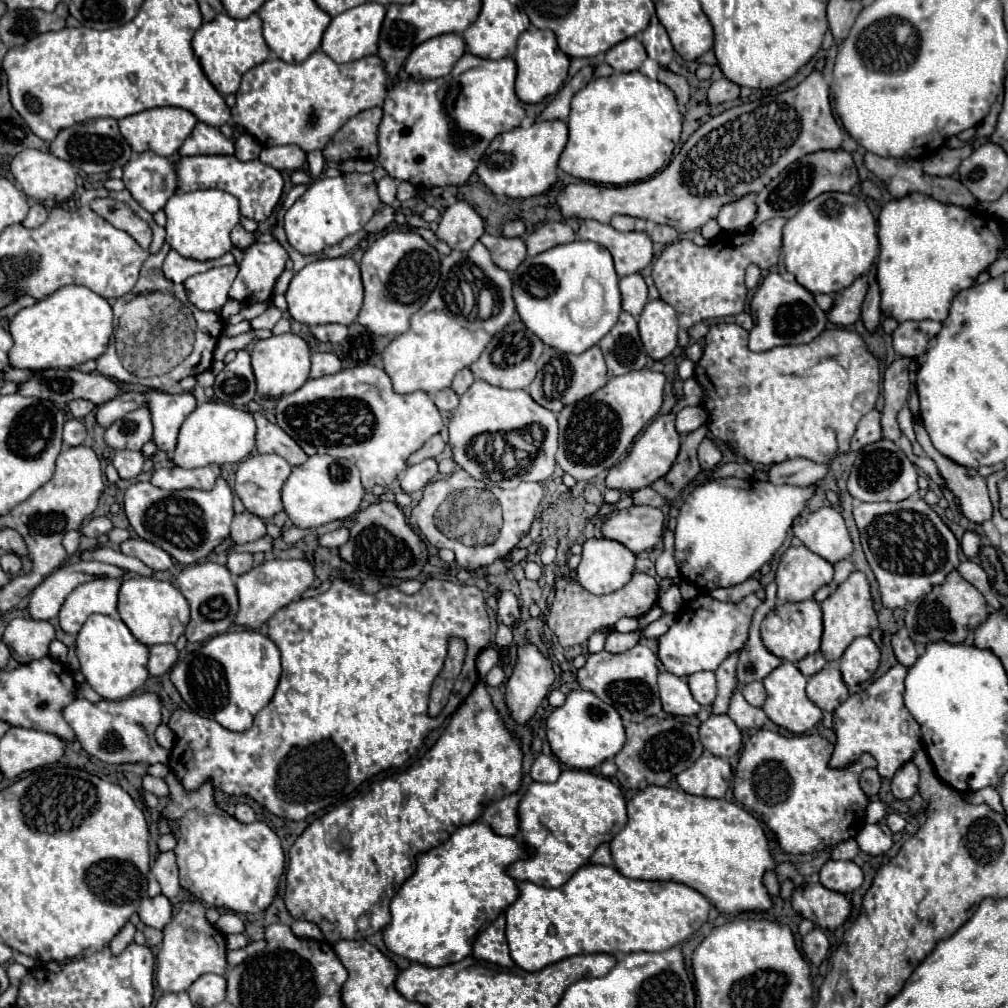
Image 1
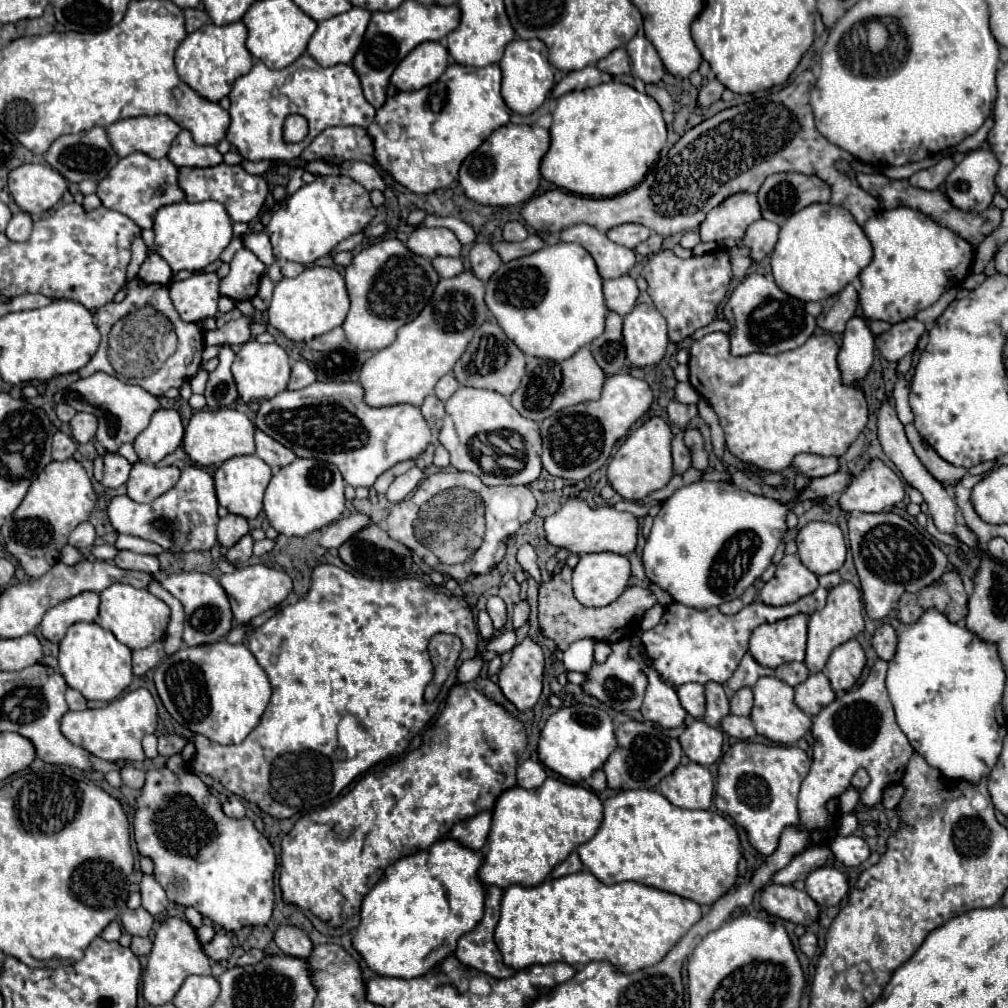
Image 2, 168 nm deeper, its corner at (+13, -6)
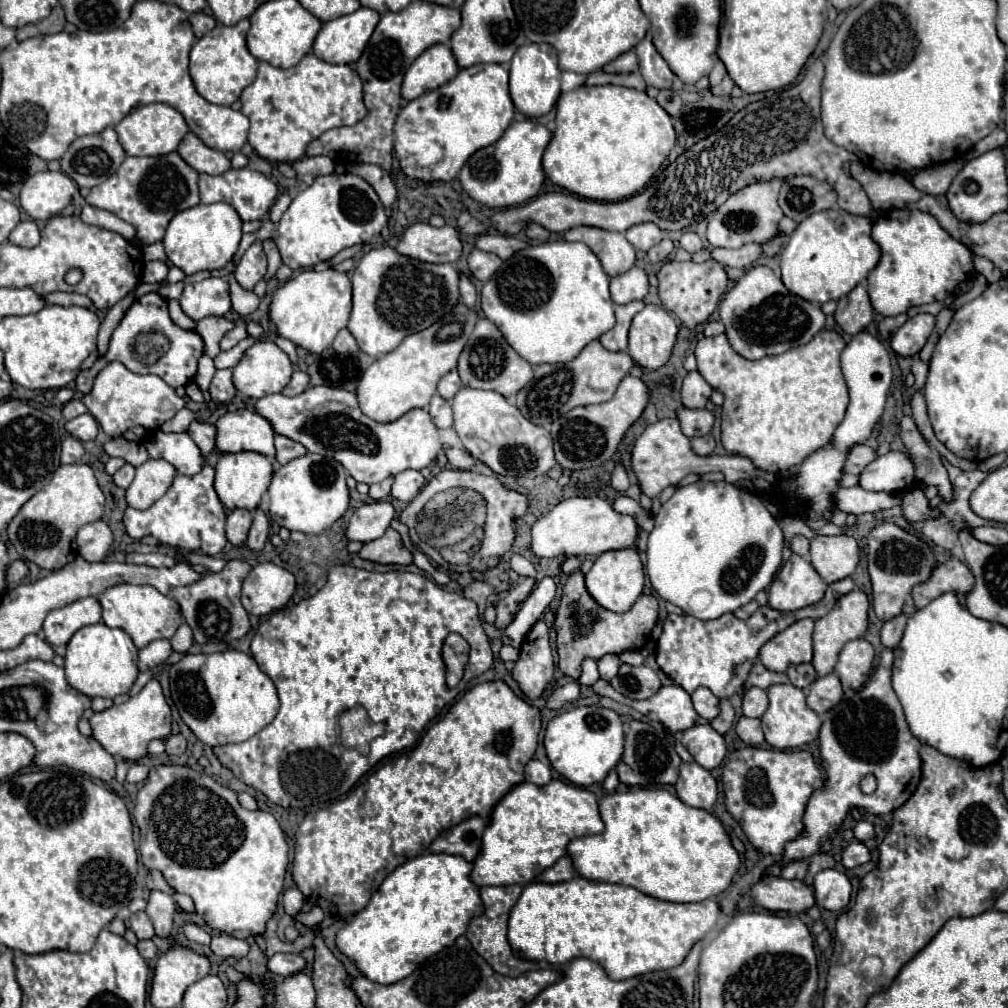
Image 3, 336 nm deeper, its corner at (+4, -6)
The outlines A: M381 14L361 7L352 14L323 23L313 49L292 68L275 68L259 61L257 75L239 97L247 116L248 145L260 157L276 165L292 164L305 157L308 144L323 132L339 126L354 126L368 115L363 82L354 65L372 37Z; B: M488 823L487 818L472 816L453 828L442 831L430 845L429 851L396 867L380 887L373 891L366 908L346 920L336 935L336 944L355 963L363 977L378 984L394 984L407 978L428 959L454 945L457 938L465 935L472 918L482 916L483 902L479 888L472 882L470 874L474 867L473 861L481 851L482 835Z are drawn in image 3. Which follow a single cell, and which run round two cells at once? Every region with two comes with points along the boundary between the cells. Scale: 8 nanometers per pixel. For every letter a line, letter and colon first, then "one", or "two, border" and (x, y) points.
A: two, border (312, 50), (318, 57), (330, 63), (345, 63), (353, 66)
B: two, border (428, 851), (453, 853), (461, 855), (472, 862)

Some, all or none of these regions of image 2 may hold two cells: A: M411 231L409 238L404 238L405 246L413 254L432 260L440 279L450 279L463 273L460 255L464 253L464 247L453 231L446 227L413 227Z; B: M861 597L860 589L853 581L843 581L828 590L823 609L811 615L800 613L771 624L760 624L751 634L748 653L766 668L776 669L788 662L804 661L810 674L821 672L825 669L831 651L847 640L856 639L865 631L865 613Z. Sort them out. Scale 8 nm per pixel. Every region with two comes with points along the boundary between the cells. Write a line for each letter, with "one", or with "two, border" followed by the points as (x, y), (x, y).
A: two, border (459, 257), (439, 255), (432, 260)
B: two, border (808, 615), (806, 638), (804, 660)

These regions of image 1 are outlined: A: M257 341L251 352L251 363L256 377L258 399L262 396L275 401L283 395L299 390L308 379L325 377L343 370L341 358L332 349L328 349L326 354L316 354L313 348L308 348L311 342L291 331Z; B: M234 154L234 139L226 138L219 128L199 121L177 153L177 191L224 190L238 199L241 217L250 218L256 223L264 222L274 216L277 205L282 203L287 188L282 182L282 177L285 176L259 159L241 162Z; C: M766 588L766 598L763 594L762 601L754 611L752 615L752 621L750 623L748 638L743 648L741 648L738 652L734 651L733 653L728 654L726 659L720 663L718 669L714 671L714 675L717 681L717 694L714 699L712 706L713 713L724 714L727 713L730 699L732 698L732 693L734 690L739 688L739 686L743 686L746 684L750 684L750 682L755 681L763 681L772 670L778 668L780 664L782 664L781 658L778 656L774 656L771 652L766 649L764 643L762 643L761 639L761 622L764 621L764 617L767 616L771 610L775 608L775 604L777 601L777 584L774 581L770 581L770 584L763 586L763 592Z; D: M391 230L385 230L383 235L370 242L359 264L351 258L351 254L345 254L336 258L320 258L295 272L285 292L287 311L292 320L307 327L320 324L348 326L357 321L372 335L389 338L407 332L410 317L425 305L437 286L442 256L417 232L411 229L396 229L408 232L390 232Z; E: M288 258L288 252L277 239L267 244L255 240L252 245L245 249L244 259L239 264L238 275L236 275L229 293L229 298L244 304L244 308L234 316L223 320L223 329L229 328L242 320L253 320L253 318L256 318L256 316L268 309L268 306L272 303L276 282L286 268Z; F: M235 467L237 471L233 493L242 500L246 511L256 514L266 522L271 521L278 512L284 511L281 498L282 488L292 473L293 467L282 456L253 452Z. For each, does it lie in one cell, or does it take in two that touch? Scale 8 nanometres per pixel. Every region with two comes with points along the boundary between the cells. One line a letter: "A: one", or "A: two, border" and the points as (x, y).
A: two, border (313, 351), (310, 354), (309, 378)
B: two, border (232, 155), (196, 154), (178, 157)
C: two, border (738, 652), (735, 667), (735, 679), (738, 686)
D: two, border (359, 264), (363, 293), (362, 303), (356, 316), (357, 320)
E: two, border (271, 301), (257, 303), (244, 306)
F: one

